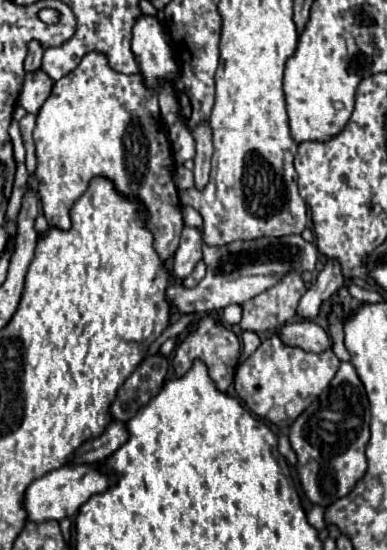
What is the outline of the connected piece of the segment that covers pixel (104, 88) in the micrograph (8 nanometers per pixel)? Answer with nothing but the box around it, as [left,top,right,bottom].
[33,52,183,262]

